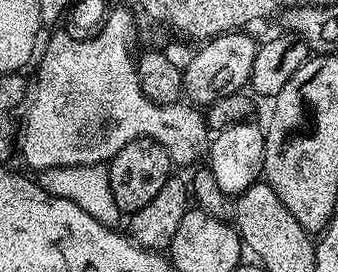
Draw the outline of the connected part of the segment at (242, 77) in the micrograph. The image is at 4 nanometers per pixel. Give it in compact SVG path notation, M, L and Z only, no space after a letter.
M236 31L212 37L196 48L199 50L188 59L187 65L185 61L182 66L183 92L196 106L209 106L225 95L240 92L250 82L253 59L257 55L259 45L249 34L247 31Z

